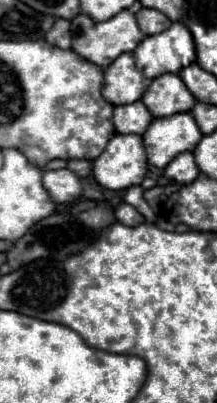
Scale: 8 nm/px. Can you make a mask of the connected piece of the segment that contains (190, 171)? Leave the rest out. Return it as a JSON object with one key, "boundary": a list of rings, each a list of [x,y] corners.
{"boundary":[[[183,152],[163,170],[163,174],[165,174],[165,178],[169,178],[177,184],[191,184],[199,176],[199,168],[193,160],[193,154]]]}

